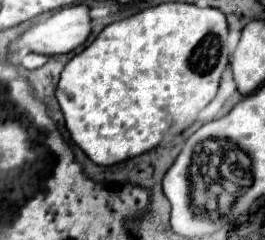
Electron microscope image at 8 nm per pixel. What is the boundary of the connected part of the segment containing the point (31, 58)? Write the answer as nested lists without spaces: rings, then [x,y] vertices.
[[[26,54],[26,56],[22,58],[22,66],[24,66],[26,70],[36,70],[36,68],[44,66],[46,62],[48,62],[48,56],[36,56],[36,54]]]

